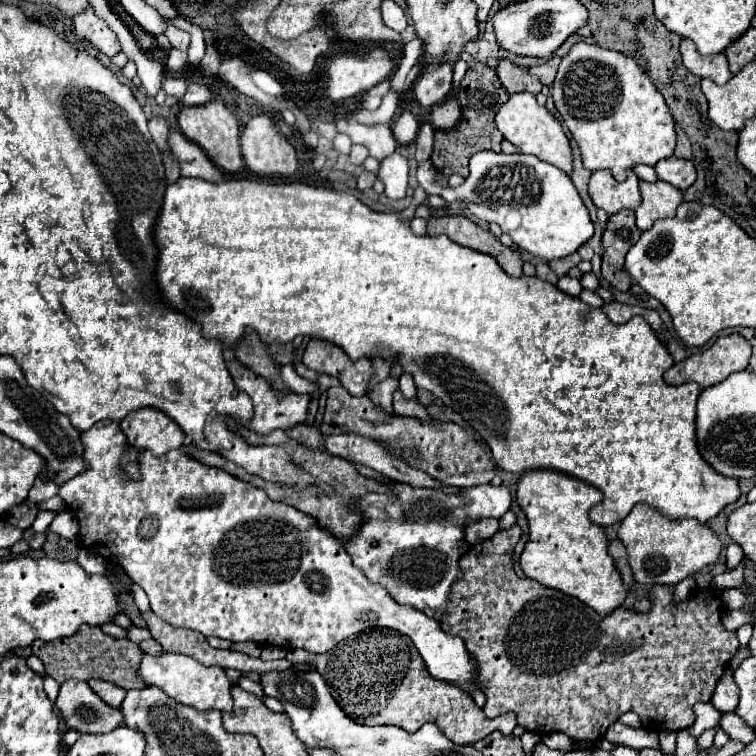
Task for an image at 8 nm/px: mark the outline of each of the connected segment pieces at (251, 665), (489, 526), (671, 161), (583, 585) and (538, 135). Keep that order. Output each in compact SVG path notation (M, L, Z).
M146 616L146 622L148 622L148 630L152 632L152 636L160 642L160 646L164 648L164 652L176 652L176 654L186 654L194 660L198 660L200 664L204 666L220 666L224 670L228 668L234 668L238 672L254 672L254 674L266 674L266 672L282 672L286 668L290 668L290 662L286 658L282 660L272 660L272 662L262 662L260 658L250 658L242 652L236 652L236 650L216 650L212 646L208 646L206 638L202 634L196 634L194 630L184 630L184 628L174 628L166 622L162 622L158 616Z
M490 518L484 520L484 522L472 522L472 526L468 528L468 538L466 538L466 542L468 542L470 546L474 546L474 544L490 538L492 534L496 534L498 528L500 528L500 526L498 526L498 520L490 520Z
M664 158L654 166L658 180L672 184L678 190L686 190L694 180L696 180L696 170L694 164L690 160L682 160L682 158Z
M550 468L526 470L516 484L516 502L528 520L528 542L520 554L522 572L568 596L578 598L600 614L618 608L626 590L608 556L608 538L604 530L588 520L588 510L602 500L598 488Z
M528 92L510 94L508 102L502 104L500 110L496 112L494 122L496 122L496 128L502 132L504 140L512 142L520 152L538 156L540 160L544 160L552 166L558 166L560 170L570 174L570 170L572 170L572 150L570 150L568 138L562 130L562 124L546 110L546 106L540 106L532 94L528 94Z

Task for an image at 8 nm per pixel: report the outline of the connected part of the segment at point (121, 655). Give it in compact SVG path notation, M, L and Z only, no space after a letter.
M100 628L92 630L80 630L76 638L58 638L52 642L34 642L32 646L34 656L38 656L44 664L44 670L48 676L52 676L56 682L66 682L70 678L74 680L108 680L120 688L144 688L140 678L136 678L136 666L140 664L142 650L132 640L116 640L106 636Z

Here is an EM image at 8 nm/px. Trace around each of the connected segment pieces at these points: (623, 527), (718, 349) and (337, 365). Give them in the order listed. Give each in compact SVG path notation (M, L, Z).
M636 504L632 512L622 520L618 528L618 538L624 542L628 552L628 562L638 584L678 584L708 566L716 564L722 544L716 532L708 524L696 520L672 522L658 514L648 504Z
M730 334L730 336L720 336L708 350L700 352L700 354L692 354L686 360L674 364L670 370L666 370L664 374L664 382L678 386L684 382L696 382L700 388L708 388L714 386L722 380L726 380L732 372L740 372L748 366L748 358L750 358L750 344L740 336L740 334Z
M310 340L306 344L302 362L306 368L318 372L318 374L328 374L340 380L340 384L350 390L352 396L362 396L366 392L366 384L372 376L372 362L368 358L360 358L352 362L344 350L330 342L320 342L320 340Z

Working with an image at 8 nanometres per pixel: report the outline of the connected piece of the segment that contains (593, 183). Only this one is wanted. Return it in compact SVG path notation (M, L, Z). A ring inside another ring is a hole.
M596 170L590 176L590 198L596 208L606 210L606 214L616 214L622 208L636 208L640 204L638 178L628 172L624 182L618 182L610 170Z

